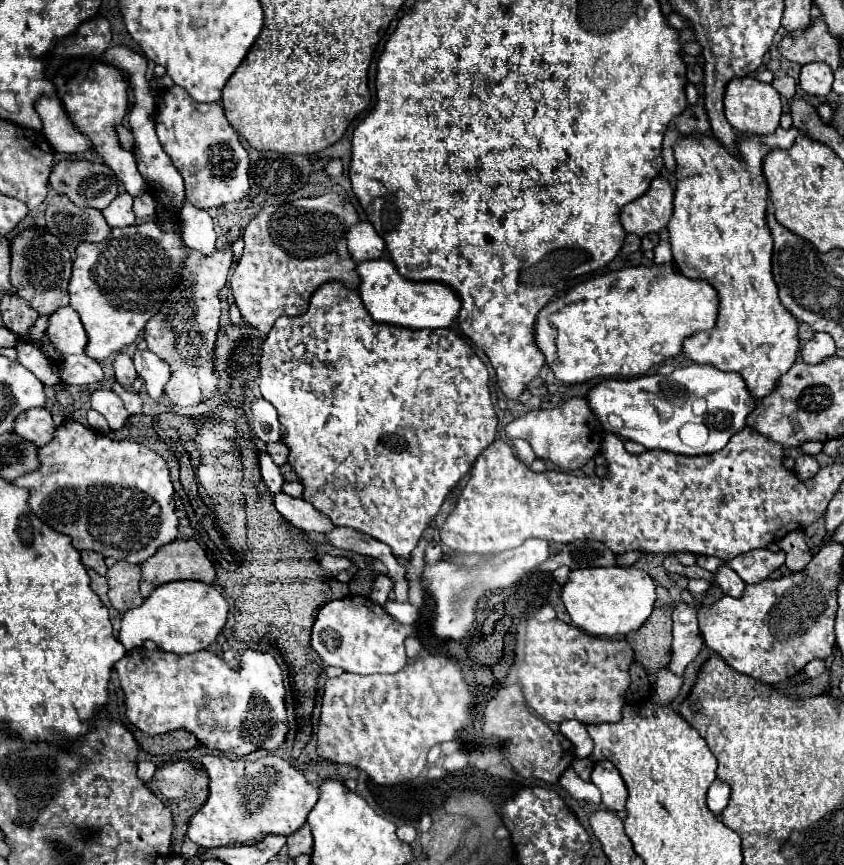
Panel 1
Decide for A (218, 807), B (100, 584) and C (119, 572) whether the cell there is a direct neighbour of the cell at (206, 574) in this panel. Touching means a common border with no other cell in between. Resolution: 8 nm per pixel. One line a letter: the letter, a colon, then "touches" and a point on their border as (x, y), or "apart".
A: apart
B: apart
C: touches (139, 582)

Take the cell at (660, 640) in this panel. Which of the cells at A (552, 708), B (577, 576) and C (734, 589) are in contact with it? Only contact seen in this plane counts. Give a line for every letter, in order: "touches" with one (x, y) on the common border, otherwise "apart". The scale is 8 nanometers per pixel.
A: touches (630, 648)
B: touches (643, 624)
C: apart

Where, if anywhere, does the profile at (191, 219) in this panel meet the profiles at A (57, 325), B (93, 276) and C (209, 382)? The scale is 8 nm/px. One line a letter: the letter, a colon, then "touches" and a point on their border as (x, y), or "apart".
A: apart
B: touches (183, 241)
C: touches (202, 253)

